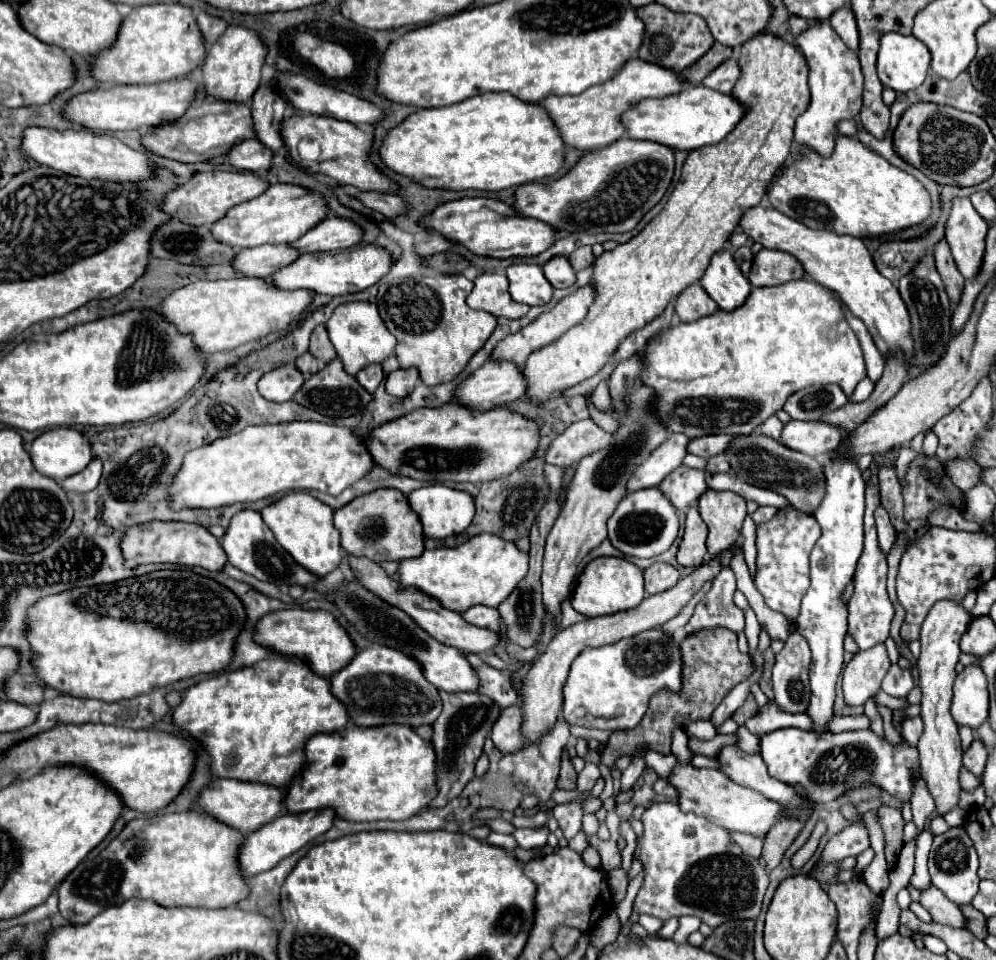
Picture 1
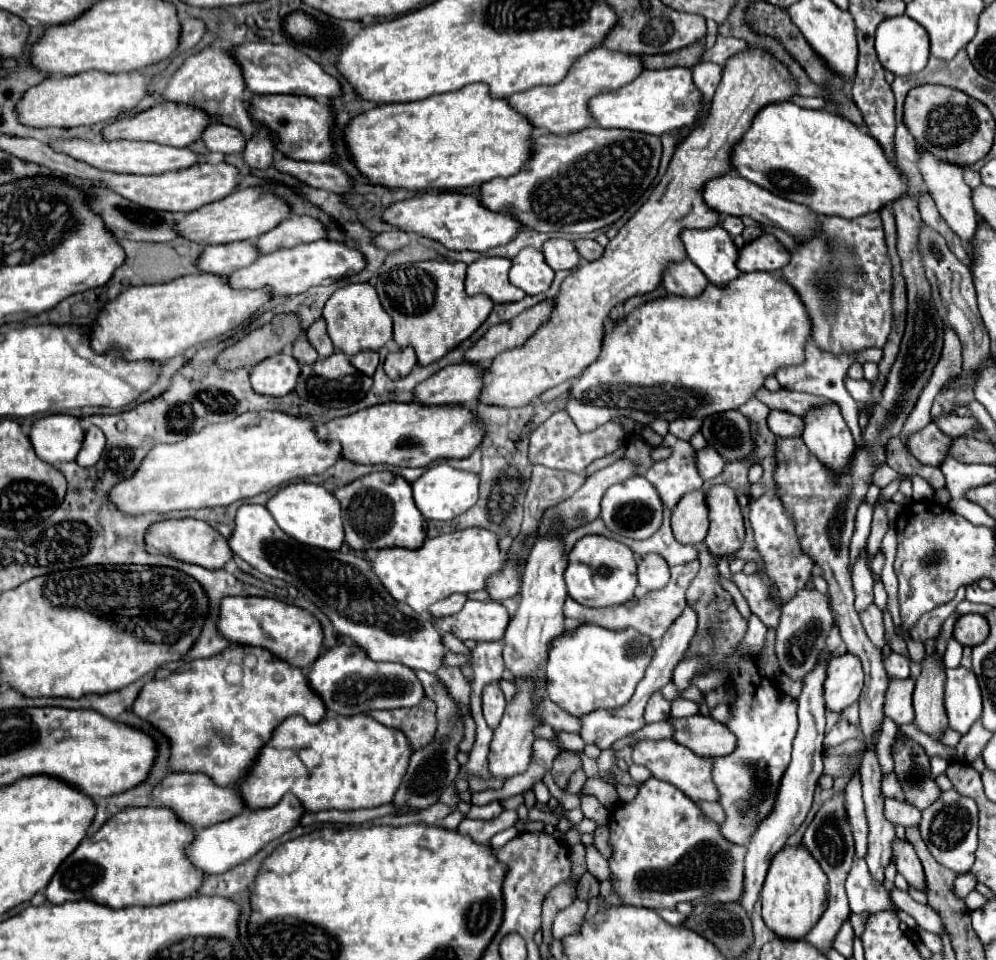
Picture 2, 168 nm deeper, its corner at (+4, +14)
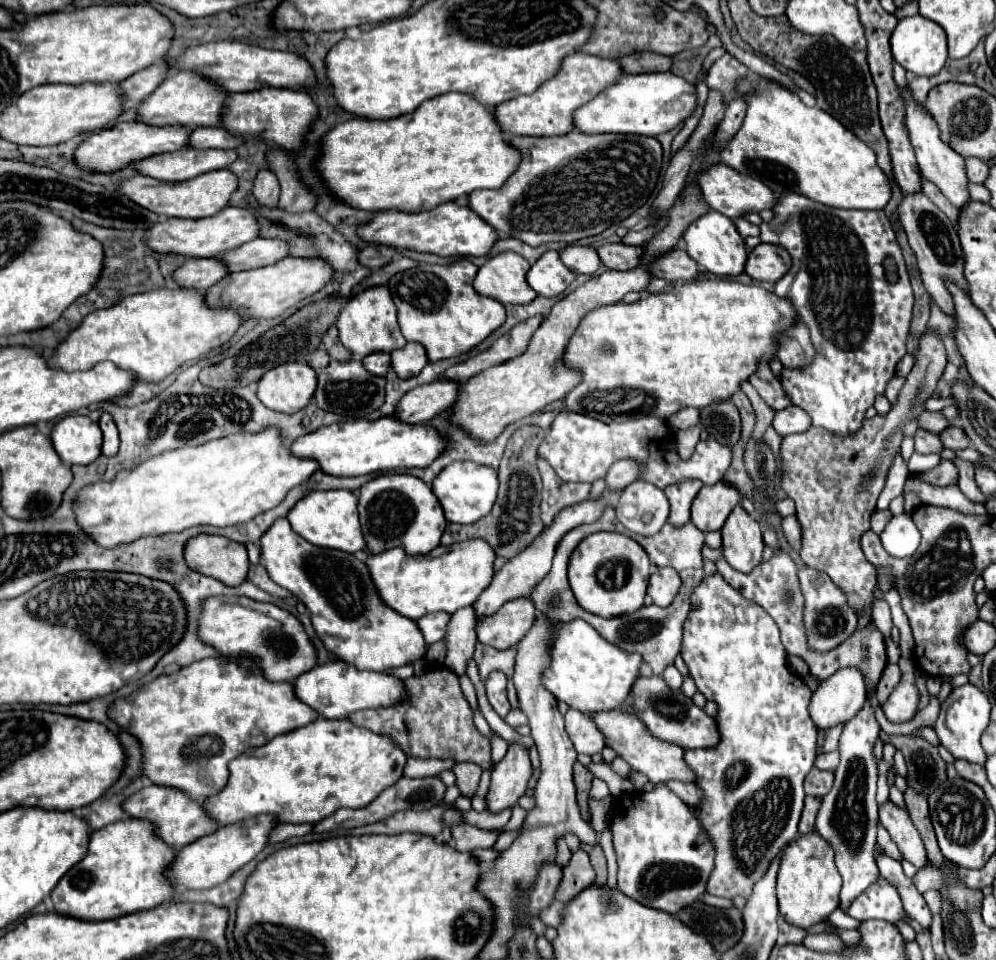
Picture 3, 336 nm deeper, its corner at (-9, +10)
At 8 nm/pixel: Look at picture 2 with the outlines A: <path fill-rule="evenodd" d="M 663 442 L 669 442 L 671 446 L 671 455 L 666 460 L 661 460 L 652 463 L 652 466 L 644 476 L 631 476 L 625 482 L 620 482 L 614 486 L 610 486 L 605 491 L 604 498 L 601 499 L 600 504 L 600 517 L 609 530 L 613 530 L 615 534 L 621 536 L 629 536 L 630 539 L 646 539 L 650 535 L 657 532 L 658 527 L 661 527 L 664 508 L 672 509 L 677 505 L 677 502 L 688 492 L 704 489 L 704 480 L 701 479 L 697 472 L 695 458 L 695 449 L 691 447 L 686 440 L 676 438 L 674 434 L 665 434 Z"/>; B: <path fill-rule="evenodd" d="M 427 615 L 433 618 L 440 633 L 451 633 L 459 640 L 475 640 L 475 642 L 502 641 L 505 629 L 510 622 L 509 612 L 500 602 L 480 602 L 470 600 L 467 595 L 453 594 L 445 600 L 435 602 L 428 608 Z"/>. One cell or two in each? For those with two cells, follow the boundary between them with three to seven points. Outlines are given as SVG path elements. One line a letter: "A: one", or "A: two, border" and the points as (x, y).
A: two, border (644, 476), (658, 494), (664, 507)
B: two, border (468, 599), (459, 610), (434, 620)

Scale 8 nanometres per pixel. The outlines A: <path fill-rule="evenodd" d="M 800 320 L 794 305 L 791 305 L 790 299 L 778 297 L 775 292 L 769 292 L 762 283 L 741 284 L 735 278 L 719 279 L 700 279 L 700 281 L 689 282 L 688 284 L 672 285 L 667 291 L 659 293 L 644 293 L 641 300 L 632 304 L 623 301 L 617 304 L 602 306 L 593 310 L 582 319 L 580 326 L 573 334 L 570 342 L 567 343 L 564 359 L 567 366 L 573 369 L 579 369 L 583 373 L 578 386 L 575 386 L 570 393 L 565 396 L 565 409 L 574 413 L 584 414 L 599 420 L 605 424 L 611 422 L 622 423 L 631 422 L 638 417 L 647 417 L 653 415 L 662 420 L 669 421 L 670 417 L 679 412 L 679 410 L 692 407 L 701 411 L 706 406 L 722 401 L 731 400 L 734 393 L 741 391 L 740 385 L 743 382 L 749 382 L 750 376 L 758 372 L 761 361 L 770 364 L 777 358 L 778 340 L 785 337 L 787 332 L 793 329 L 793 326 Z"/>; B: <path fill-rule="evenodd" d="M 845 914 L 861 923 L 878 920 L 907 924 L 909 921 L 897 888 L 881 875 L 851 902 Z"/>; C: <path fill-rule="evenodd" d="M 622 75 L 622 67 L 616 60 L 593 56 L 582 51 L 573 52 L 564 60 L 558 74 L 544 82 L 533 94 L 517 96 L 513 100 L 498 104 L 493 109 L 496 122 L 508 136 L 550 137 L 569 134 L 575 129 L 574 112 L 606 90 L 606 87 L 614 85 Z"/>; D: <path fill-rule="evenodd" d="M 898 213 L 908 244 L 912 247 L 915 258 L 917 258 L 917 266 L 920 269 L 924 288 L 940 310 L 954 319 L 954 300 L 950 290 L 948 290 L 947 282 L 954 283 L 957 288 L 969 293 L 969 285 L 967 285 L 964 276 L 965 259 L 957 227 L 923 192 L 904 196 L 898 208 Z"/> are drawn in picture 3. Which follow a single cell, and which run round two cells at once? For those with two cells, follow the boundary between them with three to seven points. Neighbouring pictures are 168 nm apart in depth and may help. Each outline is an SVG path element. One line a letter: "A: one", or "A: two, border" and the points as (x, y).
A: one
B: one
C: one
D: one

